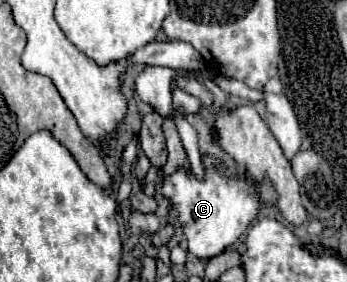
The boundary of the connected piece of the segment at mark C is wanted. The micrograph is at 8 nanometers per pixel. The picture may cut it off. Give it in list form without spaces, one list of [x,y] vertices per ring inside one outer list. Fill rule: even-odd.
[[[205,157],[205,181],[197,181],[193,175],[187,175],[183,169],[177,173],[163,177],[161,193],[171,199],[175,211],[179,213],[179,223],[189,241],[189,253],[199,259],[213,259],[221,255],[229,245],[233,245],[243,231],[247,231],[249,223],[257,219],[259,203],[275,203],[275,189],[267,181],[255,183],[245,179],[225,177],[213,169],[215,159]]]

